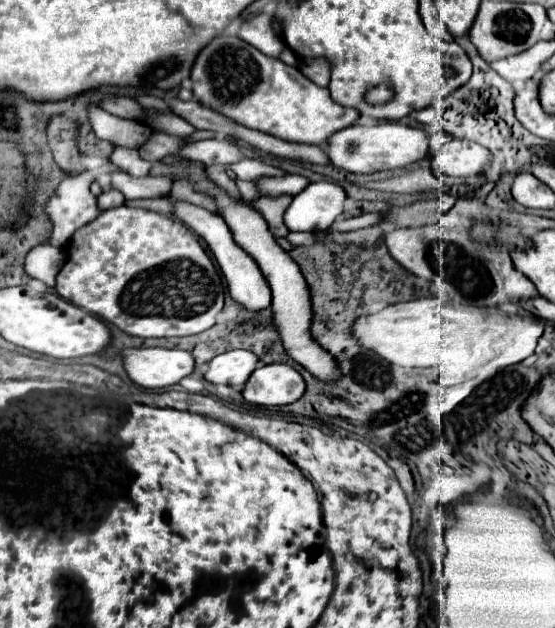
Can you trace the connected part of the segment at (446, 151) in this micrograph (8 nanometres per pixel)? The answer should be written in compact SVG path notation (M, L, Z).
M452 139L432 153L430 163L436 177L476 177L488 169L492 155L474 141Z

